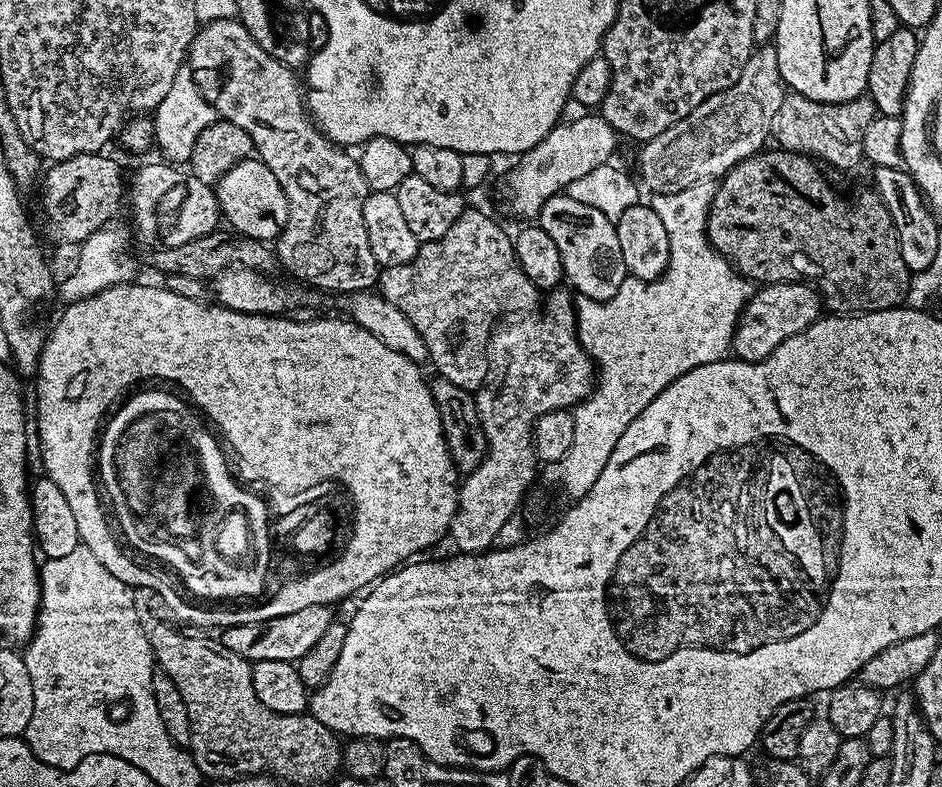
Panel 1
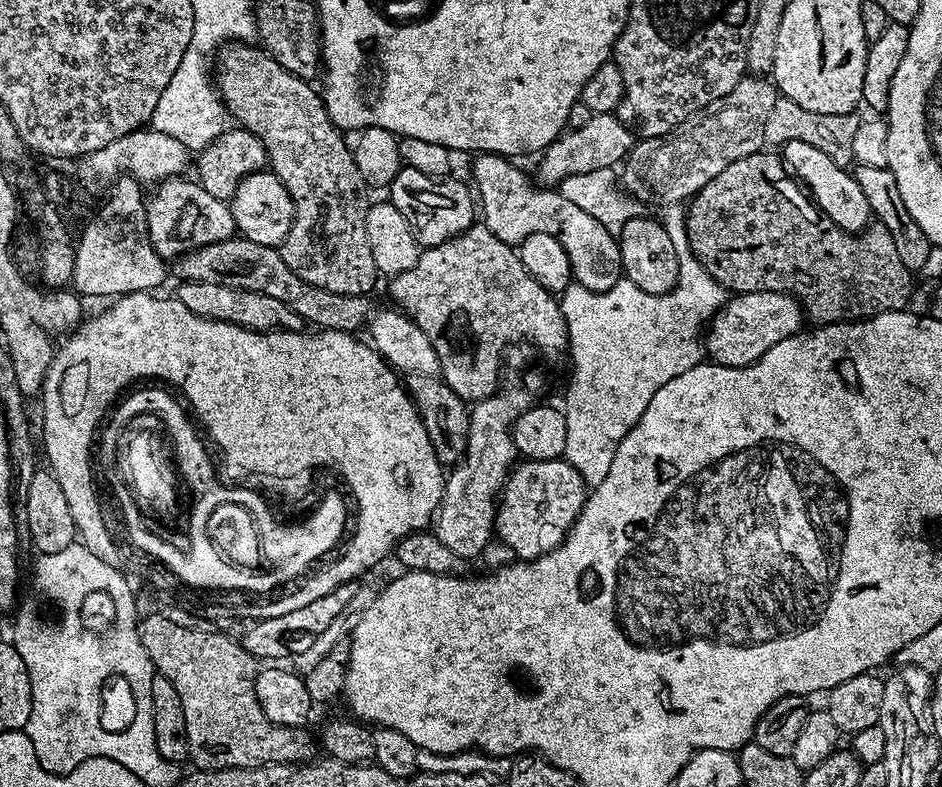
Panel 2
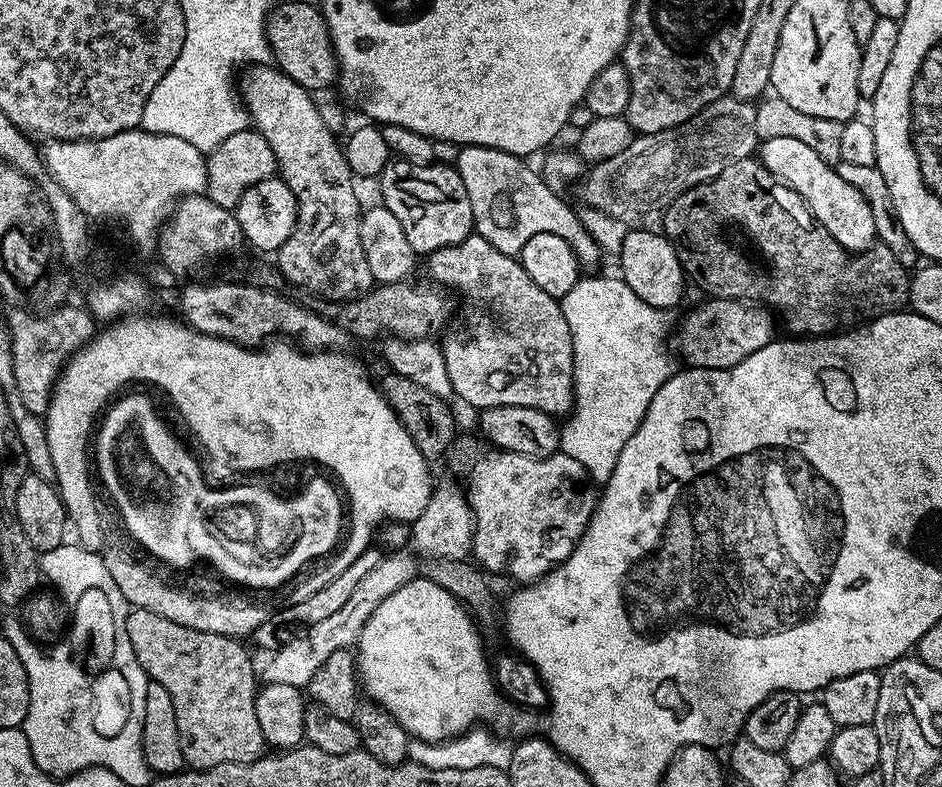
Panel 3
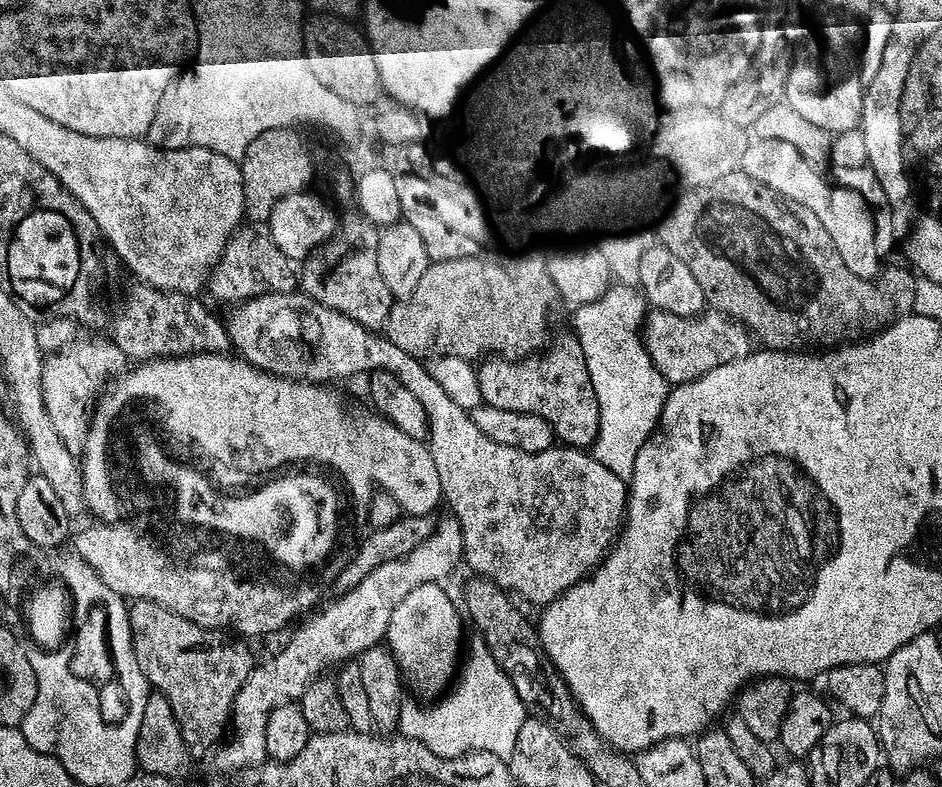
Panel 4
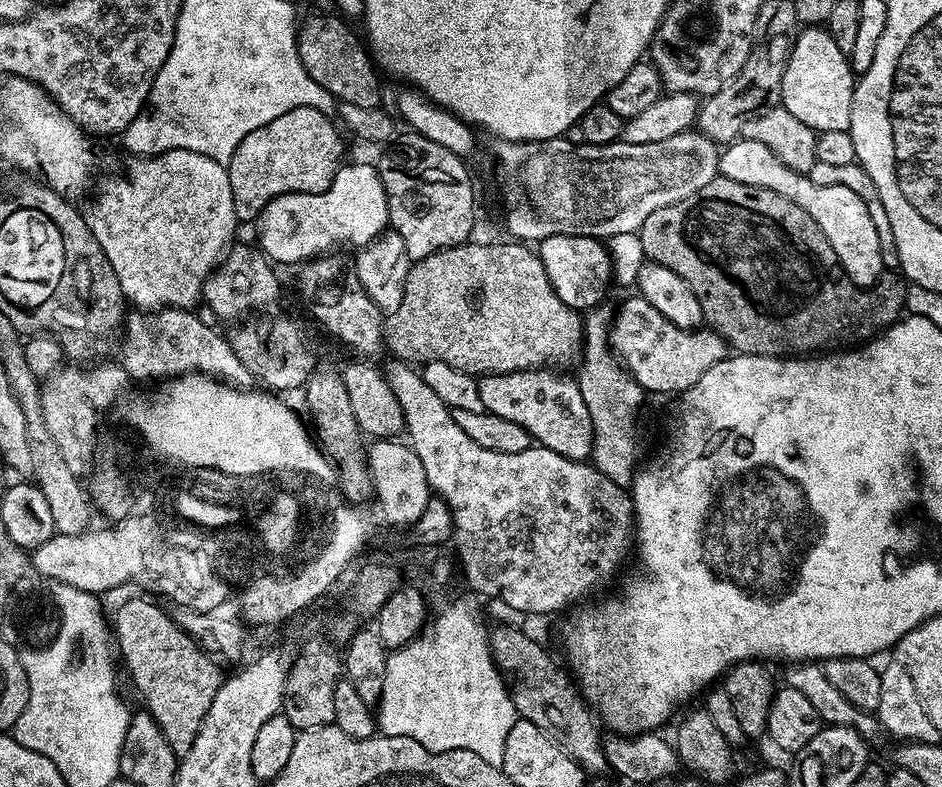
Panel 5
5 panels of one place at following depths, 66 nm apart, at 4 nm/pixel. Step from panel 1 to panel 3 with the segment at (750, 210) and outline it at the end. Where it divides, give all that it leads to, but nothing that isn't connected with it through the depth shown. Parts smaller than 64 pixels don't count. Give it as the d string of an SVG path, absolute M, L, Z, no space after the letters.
M759 159L736 160L730 166L726 166L726 170L722 170L722 174L718 174L707 184L699 184L686 190L678 197L675 204L669 204L667 208L663 209L662 216L664 216L663 235L678 245L680 262L684 266L685 273L691 279L693 276L702 287L712 291L709 293L713 297L721 300L743 300L752 306L767 306L769 309L775 310L778 316L778 311L780 311L781 317L779 316L779 319L782 324L782 319L784 319L784 324L792 331L789 333L793 337L815 338L817 336L830 336L841 330L851 330L867 321L876 320L879 316L901 311L909 303L909 269L904 268L902 262L898 262L898 258L894 258L894 254L886 245L877 242L863 254L848 252L838 242L834 242L832 235L815 220L803 198L793 188L789 188L787 184L779 183L776 177L771 176Z

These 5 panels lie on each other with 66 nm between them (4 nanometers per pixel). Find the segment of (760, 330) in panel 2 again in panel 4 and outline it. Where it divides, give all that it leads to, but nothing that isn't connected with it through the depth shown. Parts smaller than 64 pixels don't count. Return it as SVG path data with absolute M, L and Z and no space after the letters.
M652 310L642 320L642 341L649 362L661 379L672 386L689 384L718 366L726 366L726 362L747 356L748 340L750 333L743 324L711 310L697 312L694 316Z

